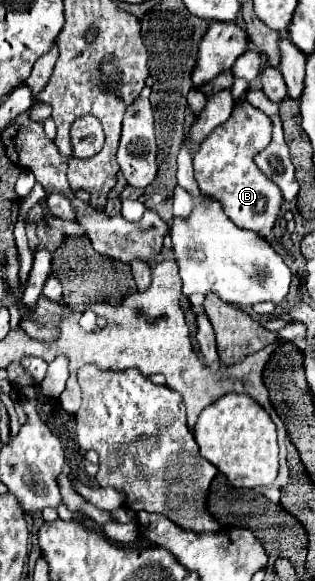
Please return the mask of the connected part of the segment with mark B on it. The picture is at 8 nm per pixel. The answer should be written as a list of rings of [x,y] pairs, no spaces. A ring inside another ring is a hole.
[[[236,103],[230,119],[218,125],[212,135],[198,147],[194,155],[194,179],[200,191],[222,203],[224,213],[242,229],[256,231],[262,237],[268,237],[280,215],[284,203],[282,193],[254,163],[254,155],[272,139],[270,117],[250,103]]]

